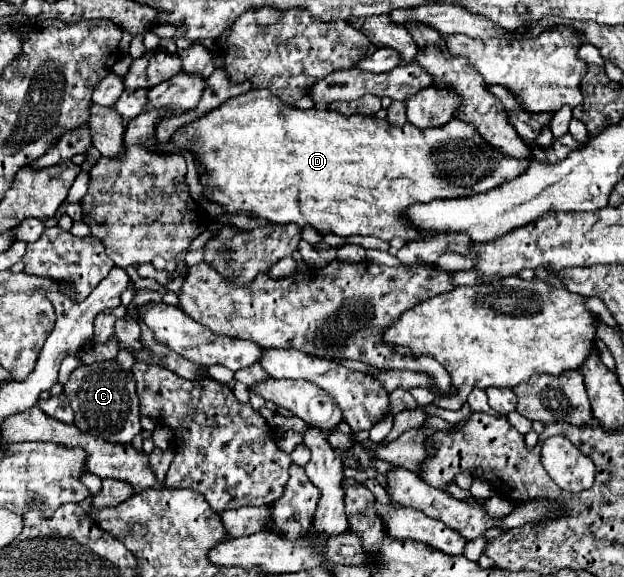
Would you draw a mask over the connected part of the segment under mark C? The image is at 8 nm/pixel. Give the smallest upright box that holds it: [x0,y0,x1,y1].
[63,361,141,443]

